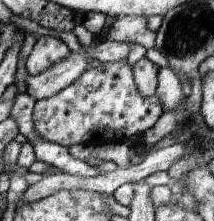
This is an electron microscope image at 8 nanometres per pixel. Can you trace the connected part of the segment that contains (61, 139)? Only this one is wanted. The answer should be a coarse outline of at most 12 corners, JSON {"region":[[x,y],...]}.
{"region":[[128,60],[35,101],[61,146],[135,142],[163,115]]}

